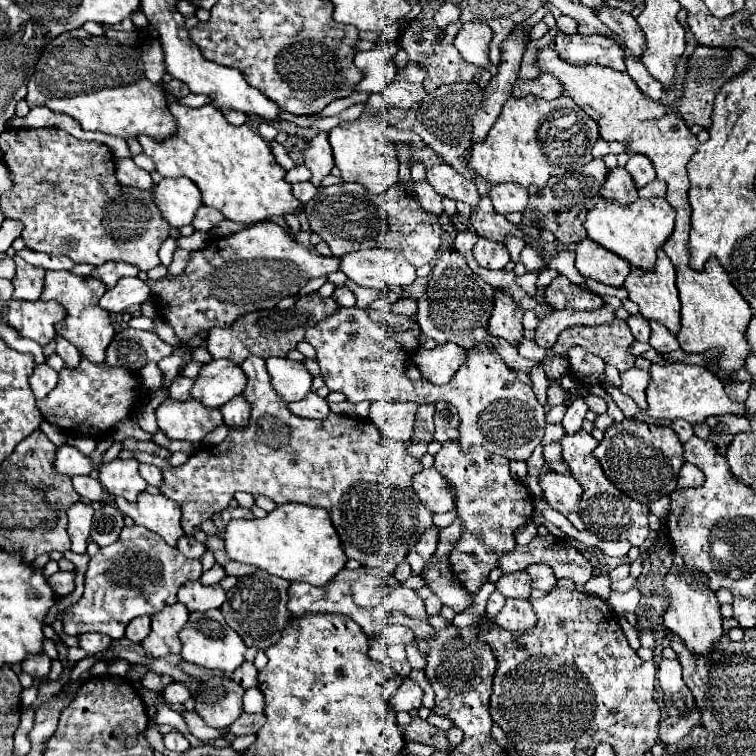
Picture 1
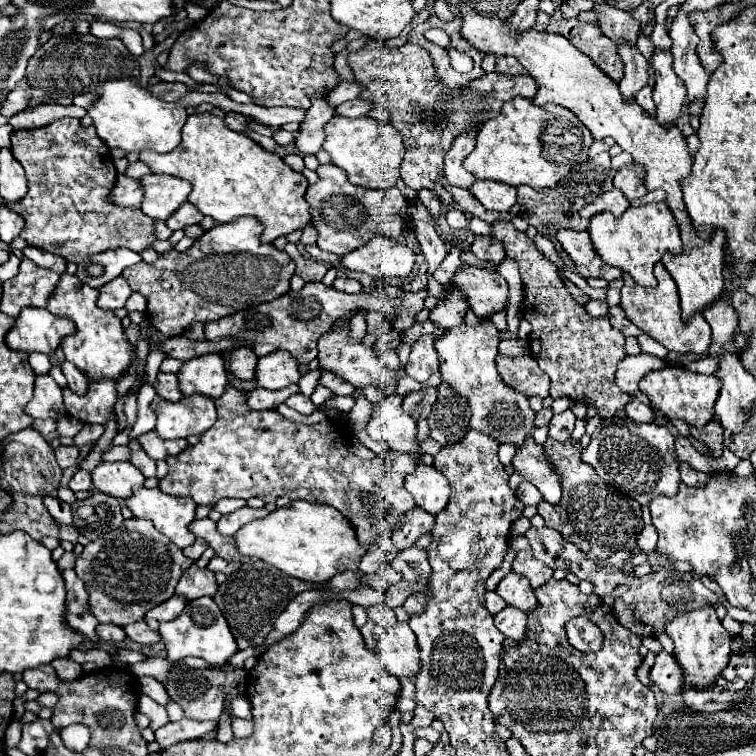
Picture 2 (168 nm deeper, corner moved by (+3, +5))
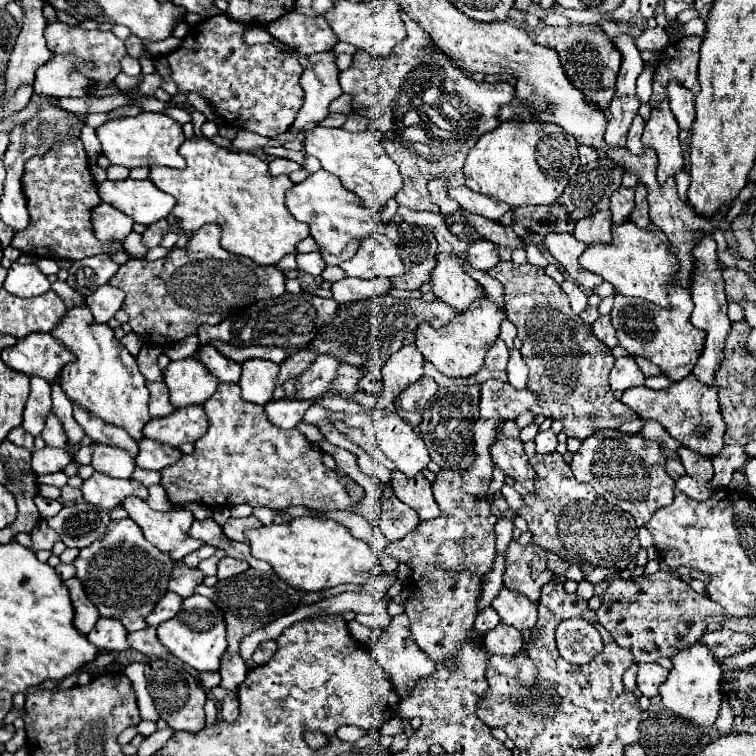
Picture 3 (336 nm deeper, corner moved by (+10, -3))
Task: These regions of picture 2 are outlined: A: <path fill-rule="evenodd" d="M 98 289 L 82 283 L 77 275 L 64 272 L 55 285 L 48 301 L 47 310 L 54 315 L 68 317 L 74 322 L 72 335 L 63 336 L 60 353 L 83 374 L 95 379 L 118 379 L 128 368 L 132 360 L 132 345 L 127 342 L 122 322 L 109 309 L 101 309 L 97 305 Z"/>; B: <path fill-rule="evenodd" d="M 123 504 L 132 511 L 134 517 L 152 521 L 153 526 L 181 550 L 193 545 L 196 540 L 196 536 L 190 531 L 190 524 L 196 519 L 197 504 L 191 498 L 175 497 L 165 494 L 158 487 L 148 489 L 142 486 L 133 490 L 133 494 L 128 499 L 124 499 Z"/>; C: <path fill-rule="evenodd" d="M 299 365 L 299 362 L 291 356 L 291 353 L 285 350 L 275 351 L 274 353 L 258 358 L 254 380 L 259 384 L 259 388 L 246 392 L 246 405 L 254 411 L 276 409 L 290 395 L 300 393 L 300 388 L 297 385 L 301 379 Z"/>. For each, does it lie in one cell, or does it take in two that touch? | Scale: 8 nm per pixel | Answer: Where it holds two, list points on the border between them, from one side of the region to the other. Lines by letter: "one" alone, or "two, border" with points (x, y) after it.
A: one
B: one
C: two, border (296, 384), (294, 383), (275, 390), (259, 388)

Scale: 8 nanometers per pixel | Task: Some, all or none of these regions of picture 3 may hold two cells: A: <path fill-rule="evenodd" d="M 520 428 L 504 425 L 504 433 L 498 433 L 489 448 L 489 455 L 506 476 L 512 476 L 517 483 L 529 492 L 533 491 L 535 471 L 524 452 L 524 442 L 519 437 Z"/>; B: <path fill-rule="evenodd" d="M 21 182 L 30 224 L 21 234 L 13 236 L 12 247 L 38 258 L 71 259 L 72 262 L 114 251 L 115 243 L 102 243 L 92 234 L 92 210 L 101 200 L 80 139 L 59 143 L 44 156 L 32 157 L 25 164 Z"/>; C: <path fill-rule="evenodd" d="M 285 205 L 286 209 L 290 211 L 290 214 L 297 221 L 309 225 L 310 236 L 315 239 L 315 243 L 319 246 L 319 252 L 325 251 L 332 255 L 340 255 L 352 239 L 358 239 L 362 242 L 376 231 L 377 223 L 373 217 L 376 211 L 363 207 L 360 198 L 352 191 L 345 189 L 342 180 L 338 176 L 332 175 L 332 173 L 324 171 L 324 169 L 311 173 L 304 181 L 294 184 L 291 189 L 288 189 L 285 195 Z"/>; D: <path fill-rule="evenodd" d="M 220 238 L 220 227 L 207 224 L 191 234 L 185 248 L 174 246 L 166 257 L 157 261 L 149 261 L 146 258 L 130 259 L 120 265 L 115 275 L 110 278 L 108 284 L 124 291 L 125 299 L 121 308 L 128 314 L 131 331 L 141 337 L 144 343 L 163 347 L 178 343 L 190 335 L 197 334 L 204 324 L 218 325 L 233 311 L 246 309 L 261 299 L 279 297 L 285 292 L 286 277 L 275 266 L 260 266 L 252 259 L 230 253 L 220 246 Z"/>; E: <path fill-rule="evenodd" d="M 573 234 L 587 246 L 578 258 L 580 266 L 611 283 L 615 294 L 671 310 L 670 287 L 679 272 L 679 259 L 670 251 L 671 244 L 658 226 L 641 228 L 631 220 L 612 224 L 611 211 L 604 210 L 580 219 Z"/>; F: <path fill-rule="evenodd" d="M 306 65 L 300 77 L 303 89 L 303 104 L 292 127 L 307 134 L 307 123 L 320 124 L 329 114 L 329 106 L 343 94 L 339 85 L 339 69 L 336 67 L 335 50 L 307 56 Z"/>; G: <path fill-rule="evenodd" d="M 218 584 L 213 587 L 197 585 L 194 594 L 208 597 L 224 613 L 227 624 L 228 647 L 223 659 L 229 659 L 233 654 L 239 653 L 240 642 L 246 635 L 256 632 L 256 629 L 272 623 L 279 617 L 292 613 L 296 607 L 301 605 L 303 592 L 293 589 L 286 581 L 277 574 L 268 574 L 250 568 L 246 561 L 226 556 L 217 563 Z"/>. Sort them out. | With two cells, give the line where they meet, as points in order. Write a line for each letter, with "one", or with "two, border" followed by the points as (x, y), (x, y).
A: one
B: one
C: one
D: one
E: two, border (613, 224), (610, 228), (611, 241), (608, 244), (595, 243), (587, 247)
F: one
G: two, border (249, 568), (231, 577), (219, 580)

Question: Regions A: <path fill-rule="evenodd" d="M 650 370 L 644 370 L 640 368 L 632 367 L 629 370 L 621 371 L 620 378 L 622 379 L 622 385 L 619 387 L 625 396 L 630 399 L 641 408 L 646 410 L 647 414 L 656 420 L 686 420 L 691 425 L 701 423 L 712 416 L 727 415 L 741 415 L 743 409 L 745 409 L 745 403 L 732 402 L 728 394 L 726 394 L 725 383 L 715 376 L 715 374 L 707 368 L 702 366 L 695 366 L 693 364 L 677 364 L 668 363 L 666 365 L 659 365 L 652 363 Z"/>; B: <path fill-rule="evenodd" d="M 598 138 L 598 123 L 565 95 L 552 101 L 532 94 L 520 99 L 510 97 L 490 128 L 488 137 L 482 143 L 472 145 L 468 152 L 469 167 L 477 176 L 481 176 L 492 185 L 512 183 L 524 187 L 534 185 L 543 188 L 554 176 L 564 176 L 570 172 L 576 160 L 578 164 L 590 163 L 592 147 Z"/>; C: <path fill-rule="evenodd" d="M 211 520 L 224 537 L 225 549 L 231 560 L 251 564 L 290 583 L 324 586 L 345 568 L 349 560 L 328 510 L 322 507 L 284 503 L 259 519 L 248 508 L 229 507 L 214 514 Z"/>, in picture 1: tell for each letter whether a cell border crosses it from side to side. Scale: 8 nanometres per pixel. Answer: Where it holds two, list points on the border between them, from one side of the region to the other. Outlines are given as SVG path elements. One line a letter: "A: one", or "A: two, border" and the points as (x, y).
A: two, border (649, 370), (649, 379), (645, 387), (647, 410)
B: one
C: two, border (254, 518), (234, 518), (225, 527), (223, 535)

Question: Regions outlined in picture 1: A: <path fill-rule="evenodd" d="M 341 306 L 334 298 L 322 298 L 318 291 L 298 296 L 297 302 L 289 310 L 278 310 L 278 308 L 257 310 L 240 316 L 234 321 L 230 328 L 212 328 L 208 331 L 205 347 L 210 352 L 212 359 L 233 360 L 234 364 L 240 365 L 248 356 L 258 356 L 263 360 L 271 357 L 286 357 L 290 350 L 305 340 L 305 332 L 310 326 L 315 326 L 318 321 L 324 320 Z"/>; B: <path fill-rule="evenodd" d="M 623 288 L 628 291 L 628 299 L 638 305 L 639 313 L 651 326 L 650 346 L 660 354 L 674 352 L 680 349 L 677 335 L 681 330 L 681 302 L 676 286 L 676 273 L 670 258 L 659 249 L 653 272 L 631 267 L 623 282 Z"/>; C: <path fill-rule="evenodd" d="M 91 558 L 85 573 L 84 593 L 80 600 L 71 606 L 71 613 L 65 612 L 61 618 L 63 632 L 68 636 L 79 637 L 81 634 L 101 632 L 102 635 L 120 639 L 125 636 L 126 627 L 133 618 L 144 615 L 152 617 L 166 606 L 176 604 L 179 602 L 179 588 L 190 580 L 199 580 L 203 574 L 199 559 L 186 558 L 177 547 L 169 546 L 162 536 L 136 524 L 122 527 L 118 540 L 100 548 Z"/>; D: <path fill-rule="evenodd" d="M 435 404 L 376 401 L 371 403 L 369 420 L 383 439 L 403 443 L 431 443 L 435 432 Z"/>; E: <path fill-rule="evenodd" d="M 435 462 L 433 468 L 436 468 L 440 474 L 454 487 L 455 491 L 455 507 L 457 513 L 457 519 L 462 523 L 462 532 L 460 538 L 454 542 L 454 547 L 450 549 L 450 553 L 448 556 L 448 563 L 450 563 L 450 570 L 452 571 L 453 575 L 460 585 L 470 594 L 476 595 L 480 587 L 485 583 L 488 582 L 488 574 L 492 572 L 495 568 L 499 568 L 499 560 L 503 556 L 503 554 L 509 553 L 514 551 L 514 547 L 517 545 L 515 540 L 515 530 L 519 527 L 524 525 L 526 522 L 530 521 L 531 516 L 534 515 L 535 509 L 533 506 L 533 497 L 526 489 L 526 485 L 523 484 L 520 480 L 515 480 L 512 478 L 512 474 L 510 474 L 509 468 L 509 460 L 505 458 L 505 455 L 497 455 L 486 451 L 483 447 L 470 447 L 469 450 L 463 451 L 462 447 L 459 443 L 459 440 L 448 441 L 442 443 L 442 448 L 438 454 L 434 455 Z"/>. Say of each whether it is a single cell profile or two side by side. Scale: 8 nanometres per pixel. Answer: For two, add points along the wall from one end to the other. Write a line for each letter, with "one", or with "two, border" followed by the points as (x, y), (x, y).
A: one
B: two, border (649, 322), (658, 321), (676, 337)
C: one
D: two, border (418, 404), (414, 415), (413, 433), (410, 441)
E: one

